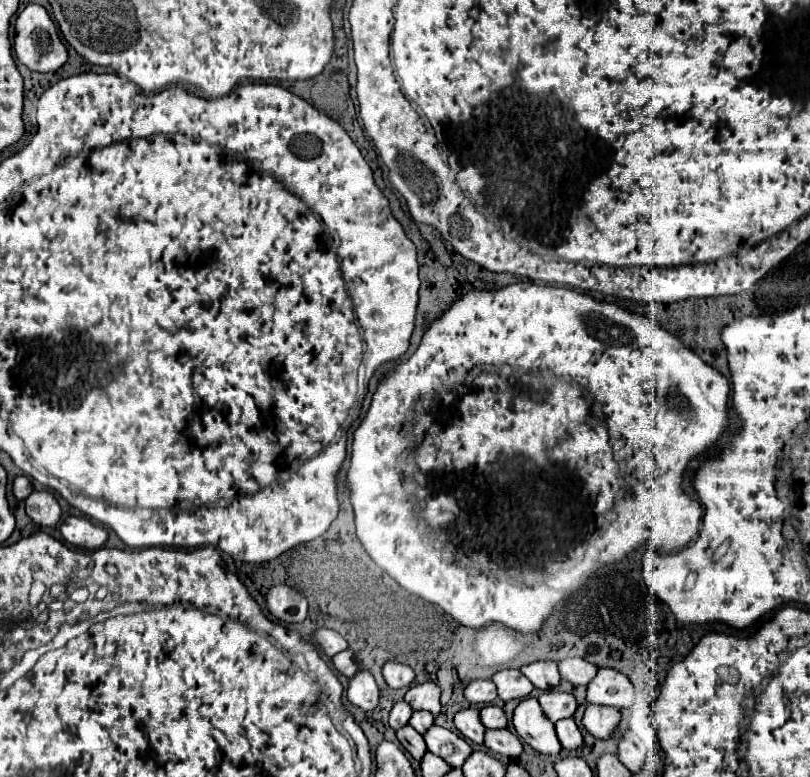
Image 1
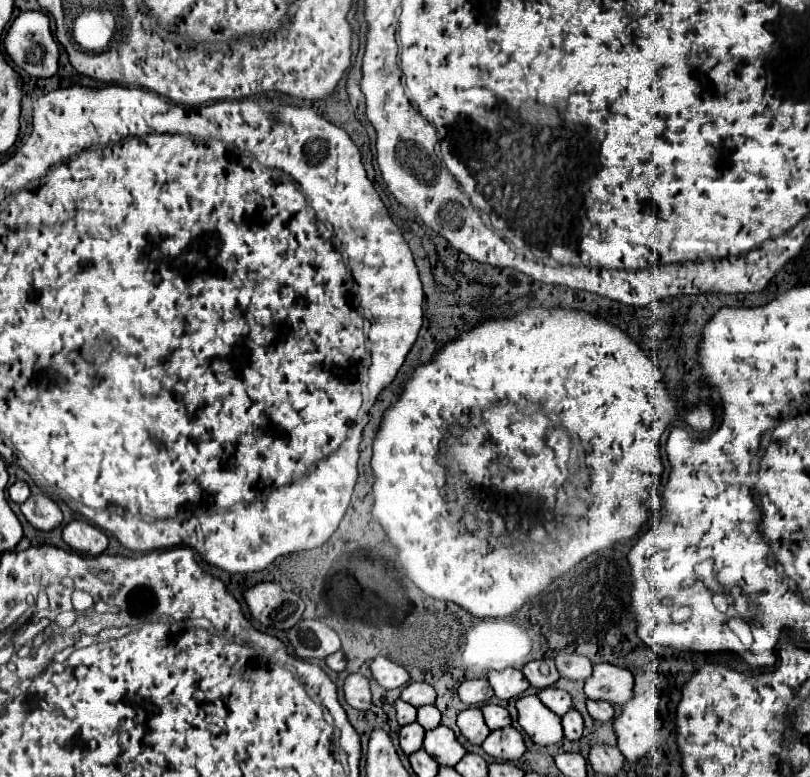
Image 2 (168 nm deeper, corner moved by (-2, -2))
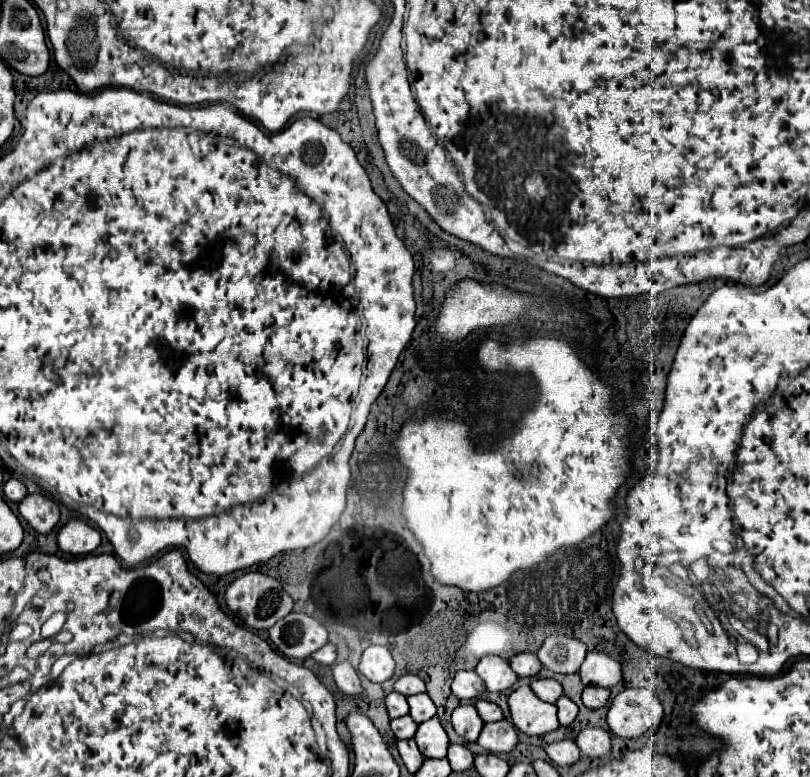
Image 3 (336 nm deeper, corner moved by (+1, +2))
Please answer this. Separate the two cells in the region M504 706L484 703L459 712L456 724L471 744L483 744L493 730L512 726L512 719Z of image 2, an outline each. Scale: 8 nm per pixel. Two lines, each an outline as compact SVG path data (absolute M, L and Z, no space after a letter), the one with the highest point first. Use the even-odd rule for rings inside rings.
M484 703L484 705L480 705L479 707L489 730L493 731L512 726L512 719L509 717L510 714L504 706Z
M479 706L469 707L467 710L465 709L459 712L456 720L457 727L461 731L461 734L463 734L471 744L483 744L487 736L492 732L492 730L489 730L489 727L487 727Z

